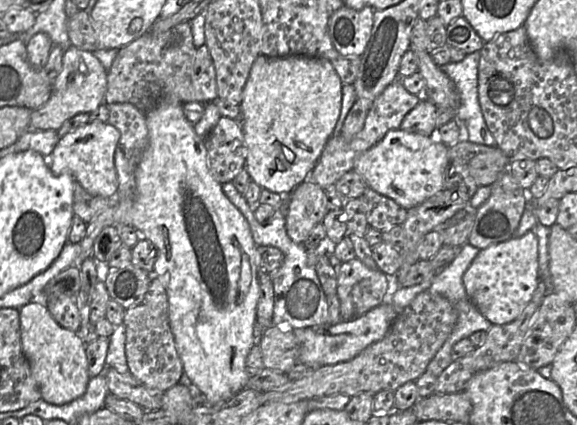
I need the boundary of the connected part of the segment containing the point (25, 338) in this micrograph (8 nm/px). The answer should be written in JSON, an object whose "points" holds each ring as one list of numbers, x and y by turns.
{"points":[[41,300,19,309,22,351,27,358,41,398,54,405,65,405,81,397,90,380,85,344,71,330,61,327]]}

